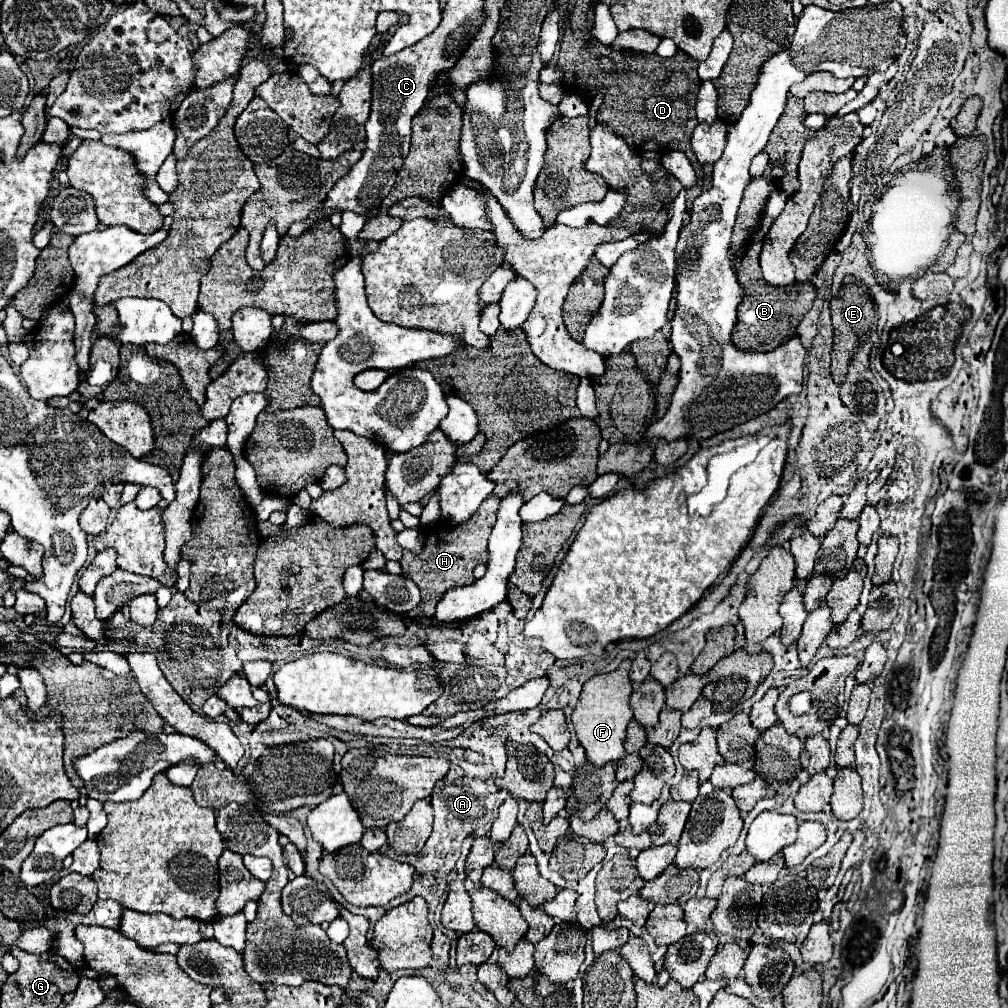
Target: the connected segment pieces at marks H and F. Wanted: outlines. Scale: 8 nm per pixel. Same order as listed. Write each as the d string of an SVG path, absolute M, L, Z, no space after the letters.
M487 496L483 504L479 506L479 510L467 522L459 526L451 528L447 526L447 522L435 522L433 526L423 526L425 528L425 550L421 554L411 554L405 550L403 558L399 560L403 568L403 576L411 578L419 586L421 596L423 596L419 606L409 612L411 618L417 618L417 616L433 618L435 606L447 590L457 588L457 586L469 586L475 580L473 576L475 566L479 564L487 566L489 562L487 542L493 530L493 522L497 520L497 510L499 510L499 498Z
M623 660L617 670L609 674L595 674L593 678L589 678L583 684L583 692L573 710L571 722L575 726L577 740L585 748L585 756L593 766L605 766L609 762L617 762L625 754L623 750L625 730L633 718L633 712L629 708L629 696L631 696L629 668L631 662Z

